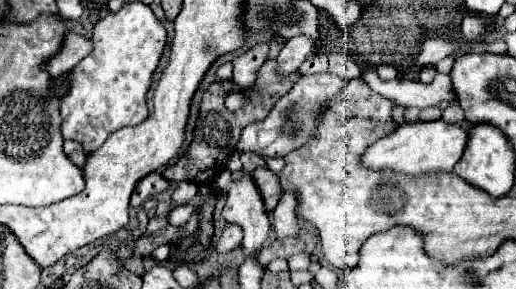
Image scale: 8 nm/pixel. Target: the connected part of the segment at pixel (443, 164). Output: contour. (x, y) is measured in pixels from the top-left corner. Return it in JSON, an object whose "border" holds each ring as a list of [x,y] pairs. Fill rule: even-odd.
{"border":[[[442,119],[428,123],[404,123],[392,135],[370,145],[362,157],[362,163],[370,169],[396,169],[410,175],[452,171],[464,153],[466,141],[468,141],[466,127],[450,125]]]}

